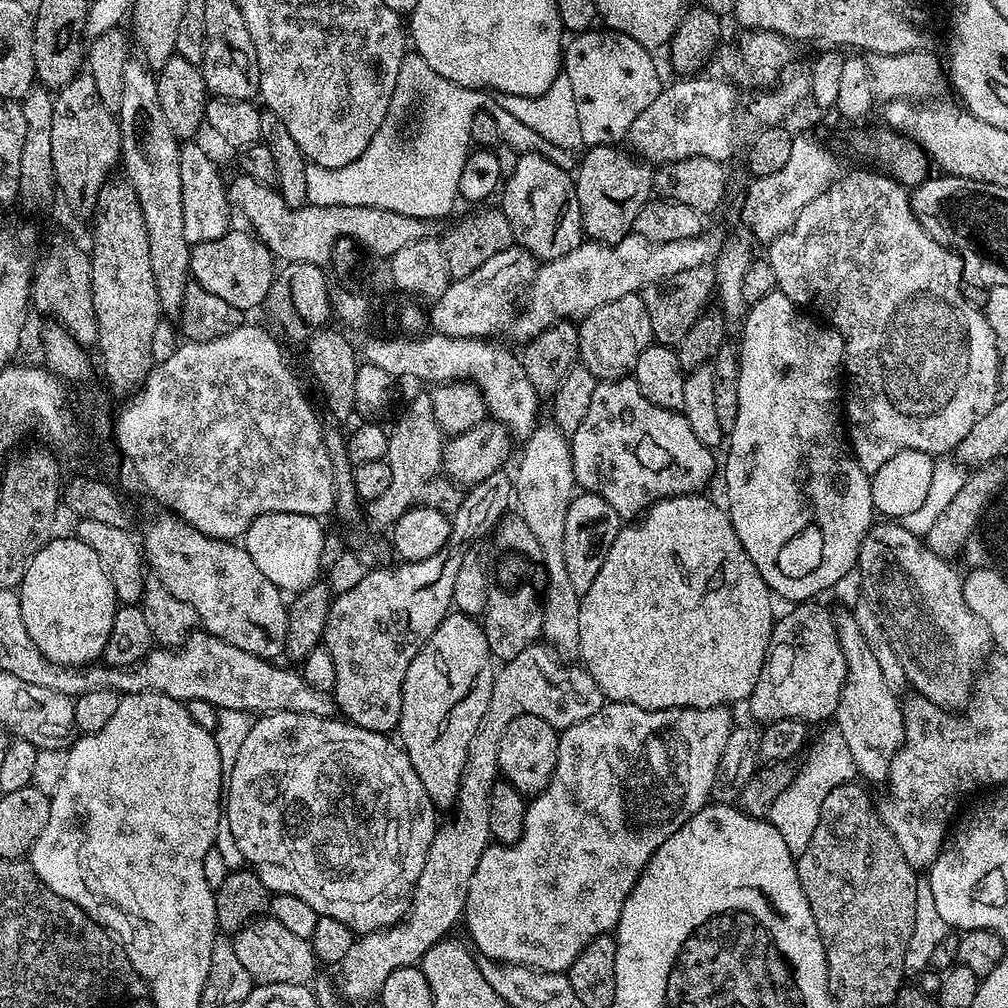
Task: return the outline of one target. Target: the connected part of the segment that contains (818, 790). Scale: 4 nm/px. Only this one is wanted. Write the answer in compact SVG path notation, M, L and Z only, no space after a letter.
M828 727L817 738L816 745L814 745L814 740L811 747L807 749L808 757L806 757L806 752L803 757L804 765L801 763L797 767L794 782L790 782L790 786L786 786L782 794L778 794L778 799L774 802L767 817L778 830L778 834L782 834L782 839L794 857L800 856L802 850L810 846L814 826L818 826L818 814L822 814L822 802L826 802L830 790L834 790L834 786L851 784L858 776L854 766L854 757L850 755L850 746L846 746L846 738L842 738L839 728Z

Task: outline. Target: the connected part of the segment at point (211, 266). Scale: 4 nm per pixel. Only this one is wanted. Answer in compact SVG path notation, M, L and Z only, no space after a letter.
M230 230L222 238L191 245L188 254L188 270L191 279L202 290L210 290L222 302L241 310L256 308L265 303L274 279L274 257L251 231Z

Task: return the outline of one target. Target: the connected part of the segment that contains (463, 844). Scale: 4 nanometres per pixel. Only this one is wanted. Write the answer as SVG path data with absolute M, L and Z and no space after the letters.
M537 642L531 644L518 658L510 658L503 661L496 668L496 677L492 683L490 694L490 706L486 706L486 714L482 714L482 722L478 722L478 730L474 730L474 738L470 742L470 754L464 767L464 773L460 779L460 789L456 795L456 803L451 809L452 820L448 820L437 827L434 834L434 842L430 842L430 850L426 854L426 866L422 866L422 874L418 874L416 888L412 892L412 906L408 909L407 916L391 928L379 928L376 932L363 933L359 938L353 939L350 951L346 958L338 966L340 972L340 984L338 980L338 992L345 1001L372 1000L375 1001L382 990L382 982L394 974L399 968L411 968L419 965L420 959L426 954L426 950L434 947L438 941L445 939L448 932L455 924L461 923L466 906L466 894L470 886L470 878L474 874L474 866L478 866L478 858L488 849L492 840L490 834L490 790L498 779L496 759L498 758L498 746L502 742L502 734L506 734L506 726L514 722L514 718L522 718L526 714L534 714L557 730L563 730L590 718L590 714L598 714L606 701L602 690L598 690L598 682L590 678L590 674L583 666L571 668L571 663L565 662L547 643Z

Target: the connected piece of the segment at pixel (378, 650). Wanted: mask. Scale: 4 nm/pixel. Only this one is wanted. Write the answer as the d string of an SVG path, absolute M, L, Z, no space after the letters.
M507 471L482 478L482 482L467 489L458 514L451 517L450 538L438 554L422 558L422 562L401 563L401 568L373 567L354 590L333 599L322 644L334 658L334 699L339 715L349 724L385 734L399 729L406 670L410 670L410 662L435 634L436 627L453 611L454 582L462 558L473 551L472 543L479 536L487 537L504 519L513 500Z

